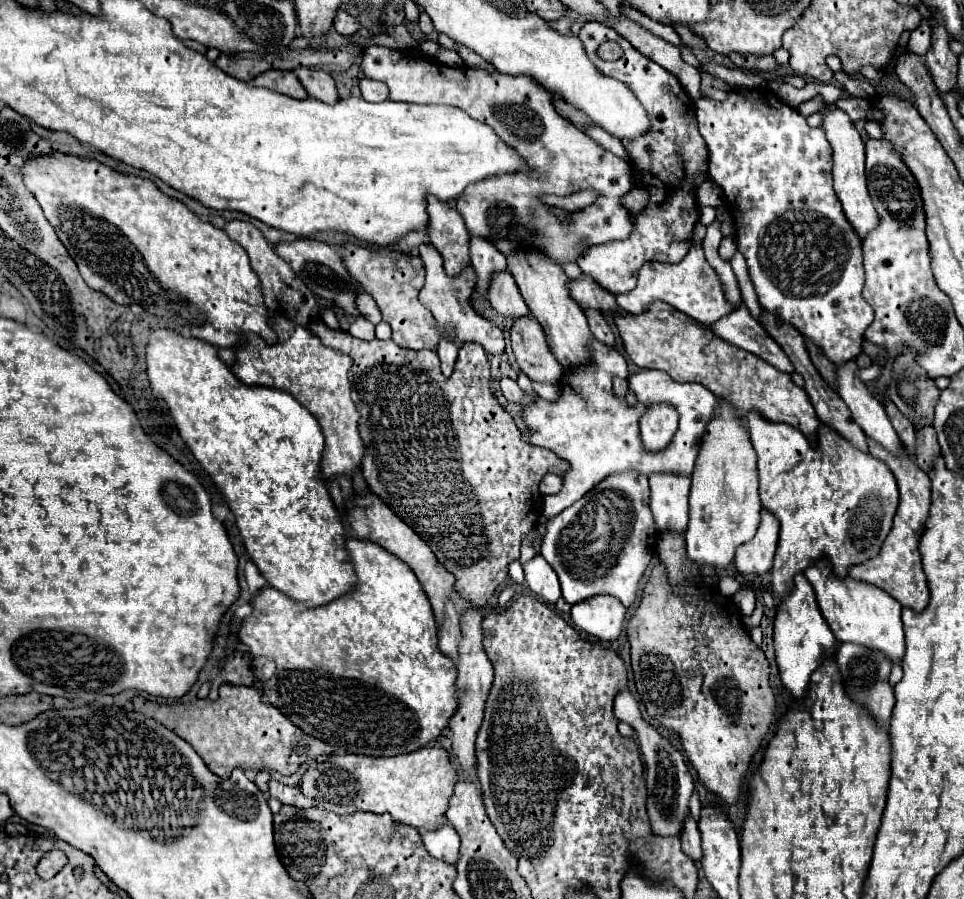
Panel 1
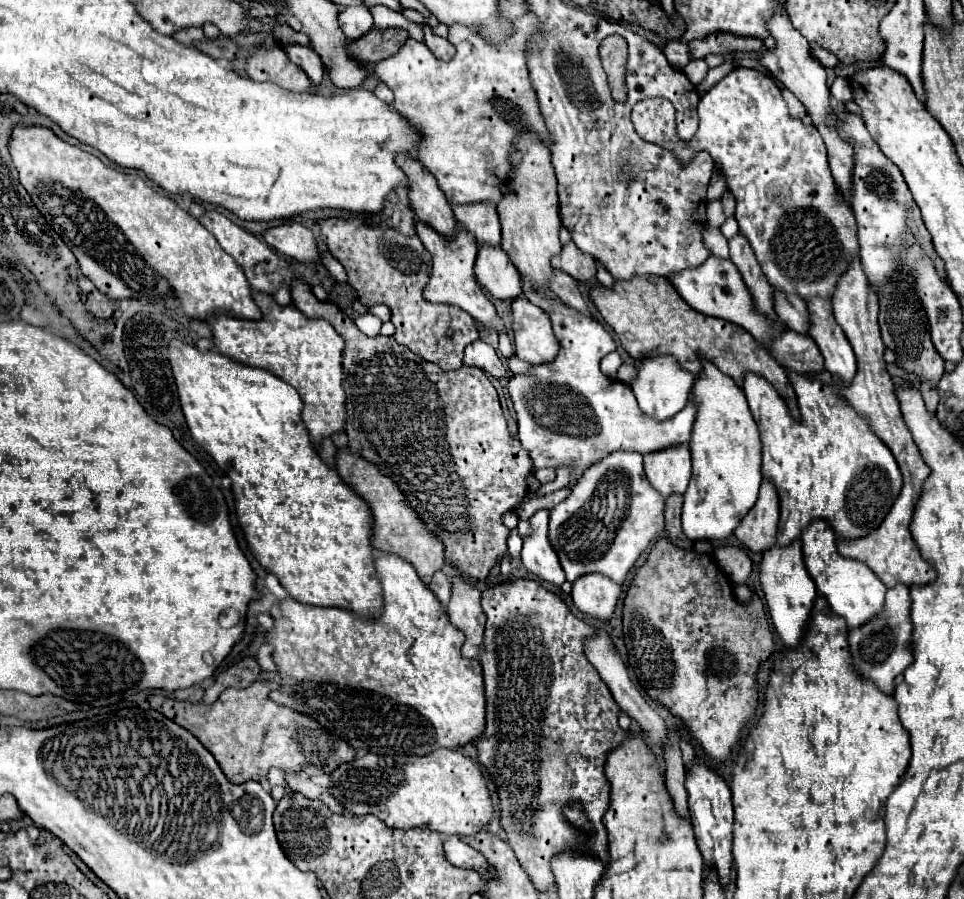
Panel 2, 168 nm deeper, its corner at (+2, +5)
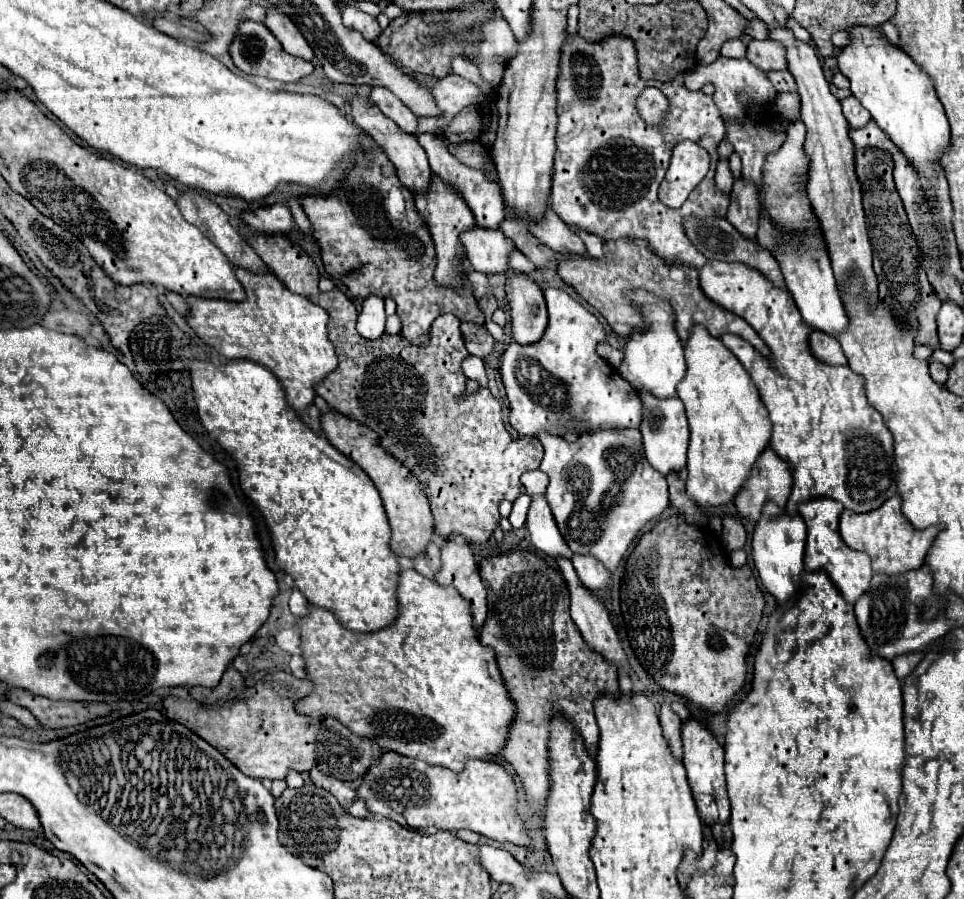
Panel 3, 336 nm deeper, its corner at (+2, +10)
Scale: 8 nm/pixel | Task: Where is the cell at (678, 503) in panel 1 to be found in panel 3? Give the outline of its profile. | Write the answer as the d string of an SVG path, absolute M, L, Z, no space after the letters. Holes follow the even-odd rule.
M640 393L642 399L642 437L644 437L644 453L660 473L668 475L672 471L680 471L686 467L686 449L688 449L688 421L684 413L684 405L678 397L658 399L652 393Z

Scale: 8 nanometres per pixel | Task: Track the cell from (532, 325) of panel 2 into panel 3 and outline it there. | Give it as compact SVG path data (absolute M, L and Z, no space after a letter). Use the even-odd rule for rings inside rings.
M512 275L506 281L506 295L512 317L512 337L520 345L536 343L548 325L546 301L540 285L528 275Z

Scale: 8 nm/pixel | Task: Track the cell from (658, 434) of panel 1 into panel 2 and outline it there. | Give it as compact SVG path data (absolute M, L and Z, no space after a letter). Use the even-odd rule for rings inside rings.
M646 358L640 362L638 376L630 386L636 394L640 410L658 422L664 422L686 406L692 384L694 384L694 376L686 374L686 370L678 370L678 366L674 366L674 358Z

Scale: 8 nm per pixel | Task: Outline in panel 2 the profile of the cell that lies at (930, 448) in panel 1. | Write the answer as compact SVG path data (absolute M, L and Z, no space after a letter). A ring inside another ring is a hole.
M920 386L920 390L922 390L922 398L924 398L924 404L926 404L928 412L934 414L936 412L936 404L938 404L938 392L936 392L936 388Z

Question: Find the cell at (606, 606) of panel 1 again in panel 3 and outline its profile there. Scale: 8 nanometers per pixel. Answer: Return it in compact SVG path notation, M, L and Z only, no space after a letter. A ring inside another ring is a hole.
M574 555L572 557L574 569L580 577L580 581L584 583L584 587L588 587L590 591L600 591L608 587L608 579L610 579L610 571L606 571L606 567L594 559L592 555Z

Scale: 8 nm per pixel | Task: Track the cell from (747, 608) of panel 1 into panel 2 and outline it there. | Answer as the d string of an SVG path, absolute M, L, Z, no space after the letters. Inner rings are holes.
M722 546L716 550L716 560L734 584L746 584L752 572L752 562L746 552L732 546Z

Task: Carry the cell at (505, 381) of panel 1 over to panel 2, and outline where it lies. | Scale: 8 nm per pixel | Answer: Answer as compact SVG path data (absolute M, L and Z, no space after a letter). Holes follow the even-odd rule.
M476 340L476 342L466 346L464 364L484 368L496 380L508 380L508 370L504 368L504 362L496 354L496 350L490 344L482 342L482 340Z

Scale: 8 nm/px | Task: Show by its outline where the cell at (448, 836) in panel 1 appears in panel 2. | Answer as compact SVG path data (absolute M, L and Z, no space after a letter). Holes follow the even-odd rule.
M450 836L442 842L446 860L458 868L470 868L470 870L486 870L486 860L482 860L482 854L478 854L474 848L464 844L458 836Z

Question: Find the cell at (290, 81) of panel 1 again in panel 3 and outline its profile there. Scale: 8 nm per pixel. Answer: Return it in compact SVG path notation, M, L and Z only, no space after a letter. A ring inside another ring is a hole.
M246 19L238 25L238 31L236 31L236 35L230 43L230 57L242 73L268 77L268 79L276 79L276 81L282 81L282 83L294 83L294 81L302 79L302 77L306 77L314 71L312 61L288 55L282 49L280 41L262 23L256 23L256 21L250 21L250 19Z

